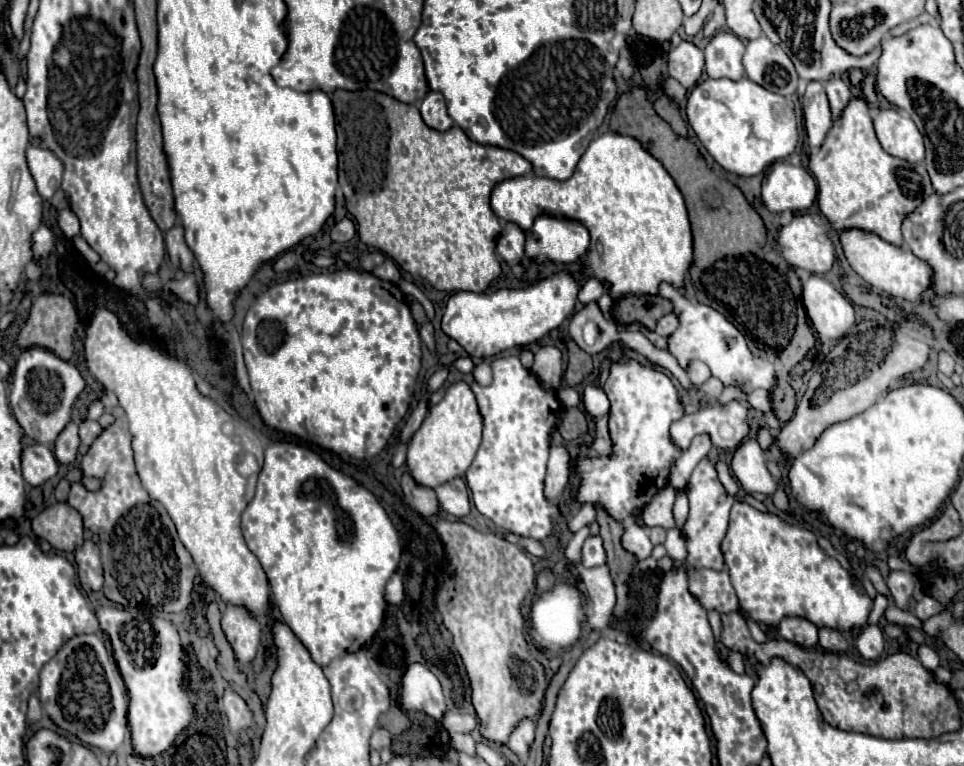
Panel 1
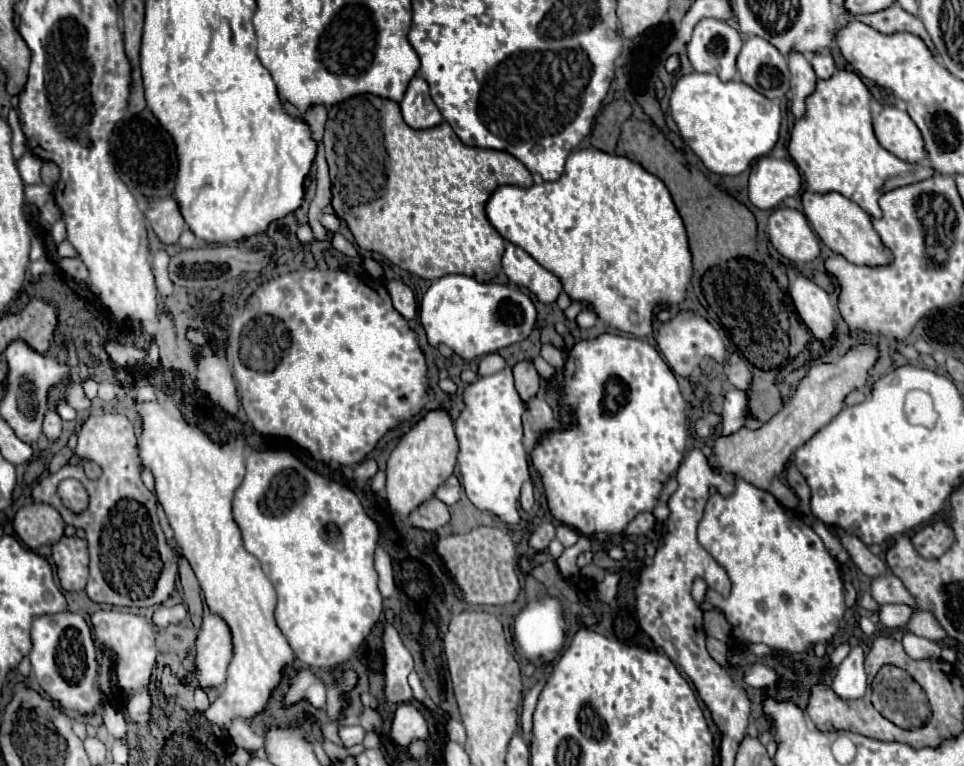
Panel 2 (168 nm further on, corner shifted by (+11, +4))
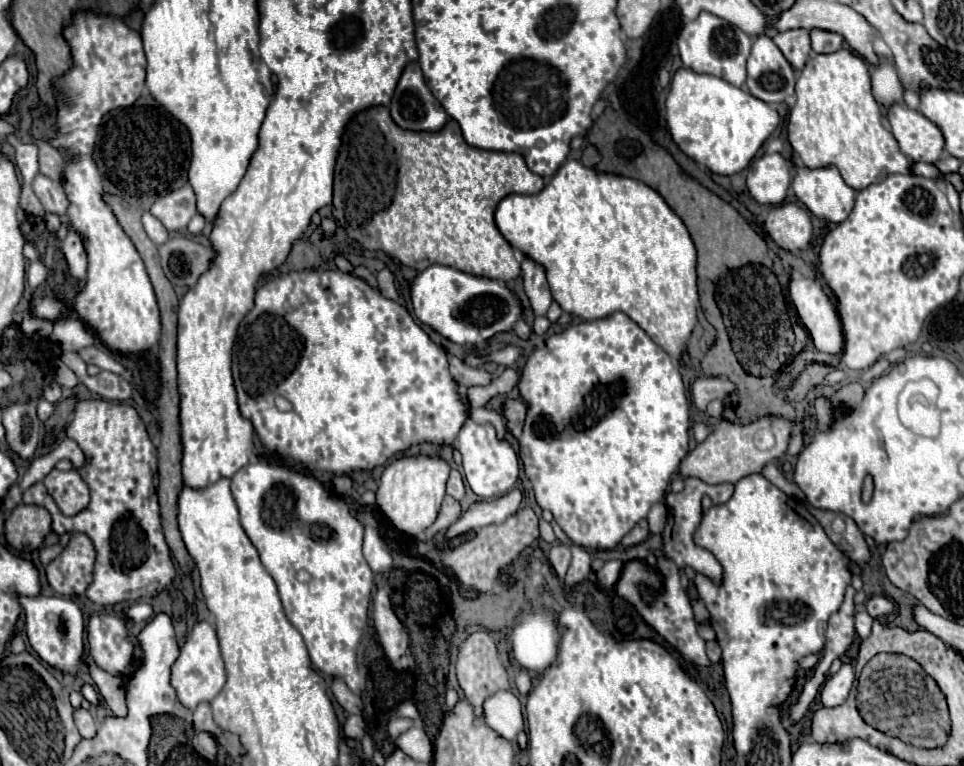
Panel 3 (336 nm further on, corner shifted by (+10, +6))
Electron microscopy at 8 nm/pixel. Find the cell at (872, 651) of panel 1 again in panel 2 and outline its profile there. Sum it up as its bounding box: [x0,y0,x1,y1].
[832,646,868,700]

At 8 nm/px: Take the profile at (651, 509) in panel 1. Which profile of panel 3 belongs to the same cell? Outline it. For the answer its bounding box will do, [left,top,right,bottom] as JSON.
[621,520,649,546]

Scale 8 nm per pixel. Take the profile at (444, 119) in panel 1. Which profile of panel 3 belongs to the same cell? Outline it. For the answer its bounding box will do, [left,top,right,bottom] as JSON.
[389,62,447,132]

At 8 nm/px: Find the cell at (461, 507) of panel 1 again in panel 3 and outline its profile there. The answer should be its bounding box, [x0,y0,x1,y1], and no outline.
[447,470,465,500]

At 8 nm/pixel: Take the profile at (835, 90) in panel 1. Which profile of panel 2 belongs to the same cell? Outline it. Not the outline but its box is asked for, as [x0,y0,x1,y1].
[810,52,836,78]

